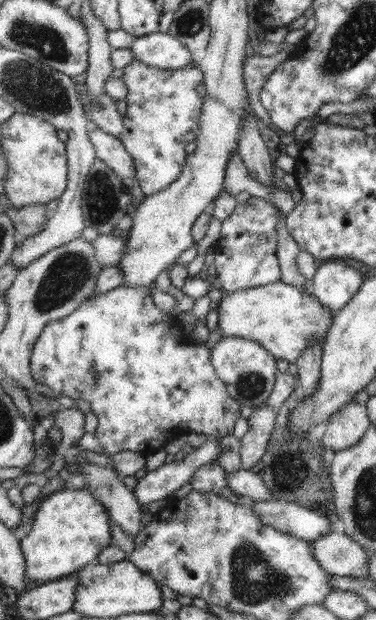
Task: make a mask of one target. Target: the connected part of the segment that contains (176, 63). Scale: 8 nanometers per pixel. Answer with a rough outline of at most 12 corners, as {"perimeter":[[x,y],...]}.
{"perimeter":[[168,33],[136,37],[133,59],[159,69],[197,56]]}

